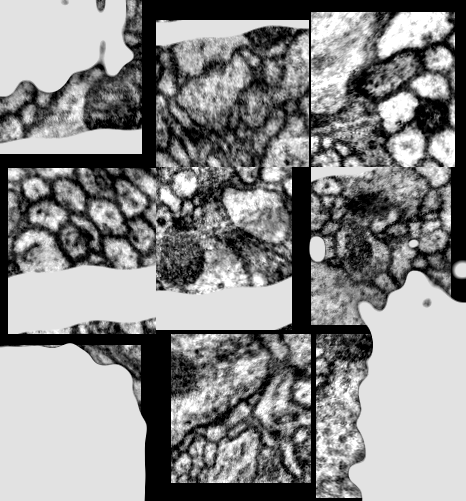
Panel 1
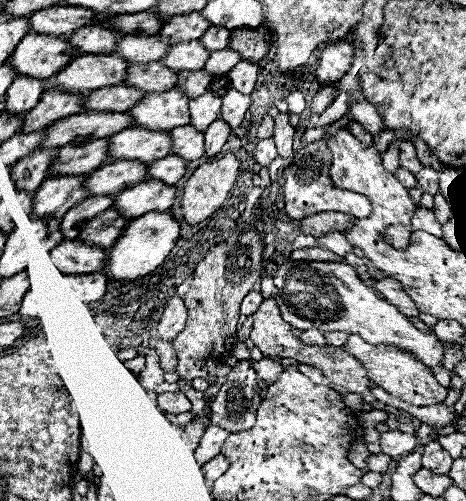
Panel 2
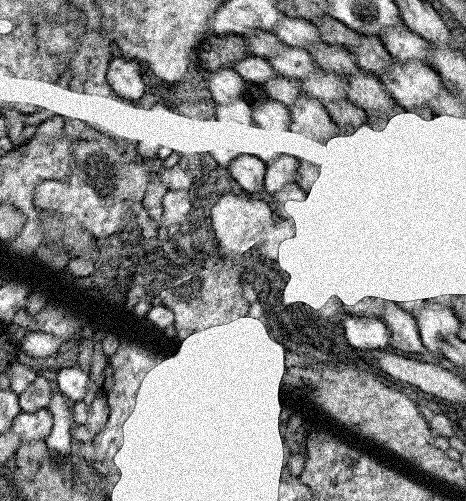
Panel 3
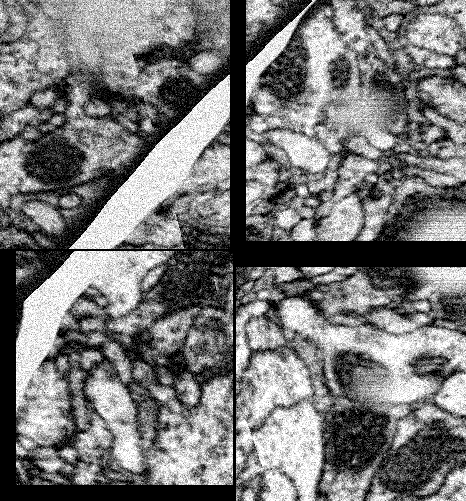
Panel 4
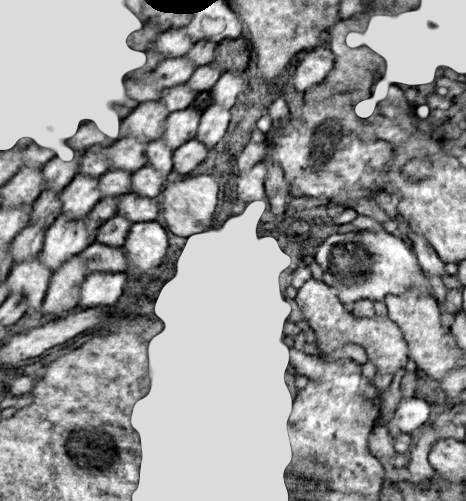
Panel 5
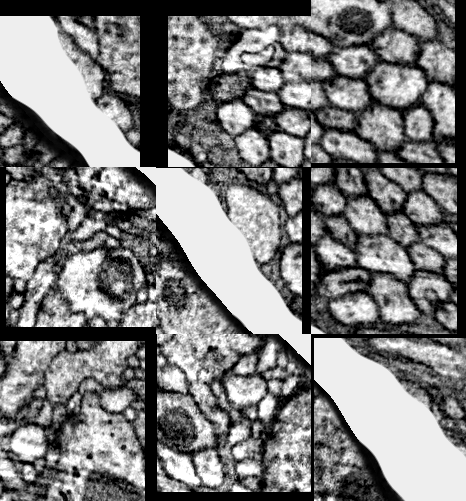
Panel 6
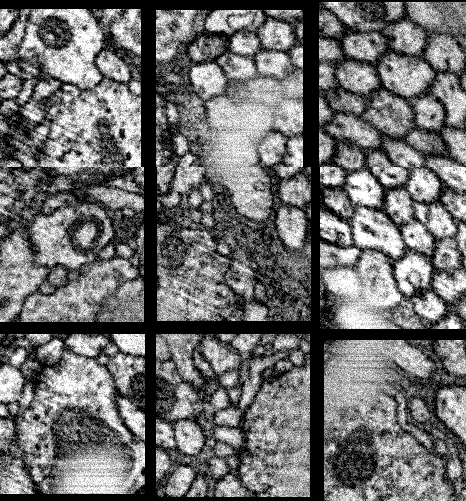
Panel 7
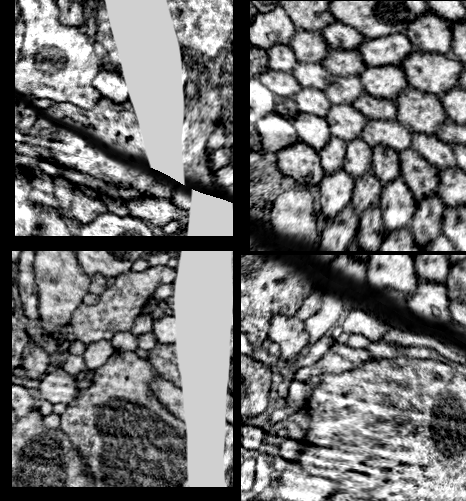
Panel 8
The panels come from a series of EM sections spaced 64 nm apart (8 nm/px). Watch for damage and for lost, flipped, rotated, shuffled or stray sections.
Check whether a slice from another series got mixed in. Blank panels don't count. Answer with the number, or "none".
4

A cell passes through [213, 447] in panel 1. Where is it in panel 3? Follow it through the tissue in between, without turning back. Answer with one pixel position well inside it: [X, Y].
[16, 123]

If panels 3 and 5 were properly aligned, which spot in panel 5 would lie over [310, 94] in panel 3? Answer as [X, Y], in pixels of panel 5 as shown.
[146, 102]

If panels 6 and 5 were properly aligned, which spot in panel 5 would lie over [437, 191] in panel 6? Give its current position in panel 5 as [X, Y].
[13, 161]

